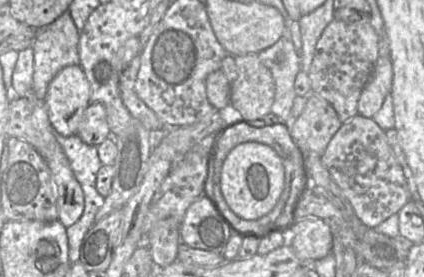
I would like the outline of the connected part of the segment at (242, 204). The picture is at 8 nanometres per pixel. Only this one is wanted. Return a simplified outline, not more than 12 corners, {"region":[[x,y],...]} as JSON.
{"region":[[236,145],[220,189],[240,218],[277,204],[290,167],[270,146]]}

